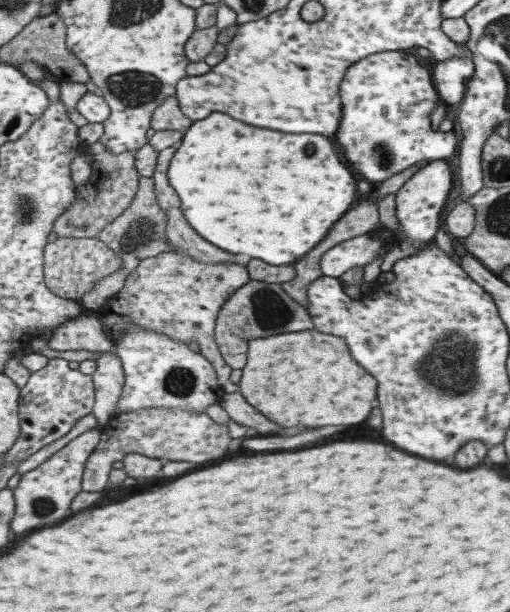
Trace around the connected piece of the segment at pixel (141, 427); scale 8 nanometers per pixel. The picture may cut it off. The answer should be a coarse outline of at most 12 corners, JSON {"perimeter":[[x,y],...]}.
{"perimeter":[[148,407],[99,430],[81,491],[108,484],[128,453],[204,463],[226,453],[227,425]]}

